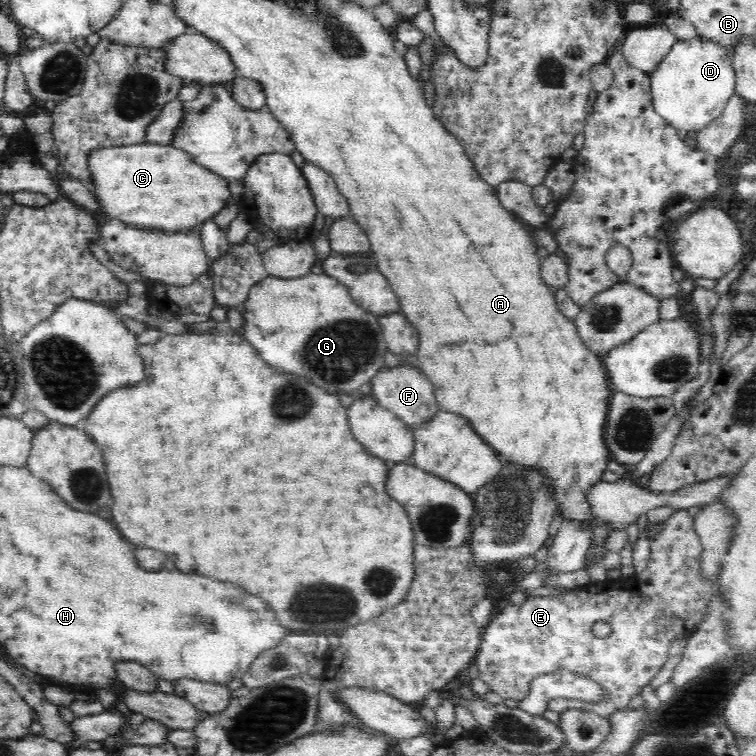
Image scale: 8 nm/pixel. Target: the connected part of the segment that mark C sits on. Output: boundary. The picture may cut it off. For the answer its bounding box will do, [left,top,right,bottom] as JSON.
[88,144,232,233]

